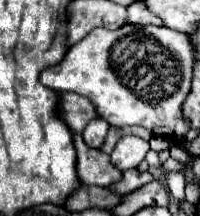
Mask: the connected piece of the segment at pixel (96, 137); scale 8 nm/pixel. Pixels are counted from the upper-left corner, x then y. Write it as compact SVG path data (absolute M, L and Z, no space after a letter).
M99 117L99 119L91 121L91 123L85 127L85 131L83 131L83 141L85 141L89 147L99 149L99 147L103 145L103 141L105 141L107 129L109 129L109 123Z

